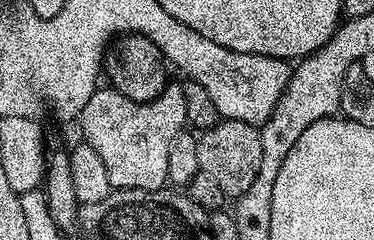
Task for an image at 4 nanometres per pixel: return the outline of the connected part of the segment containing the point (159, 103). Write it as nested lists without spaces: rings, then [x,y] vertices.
[[[171,81],[161,97],[138,103],[116,91],[97,89],[79,115],[77,126],[83,130],[82,142],[93,145],[94,151],[101,156],[112,188],[162,191],[169,183],[169,149],[173,137],[187,127],[185,93],[178,82]]]

